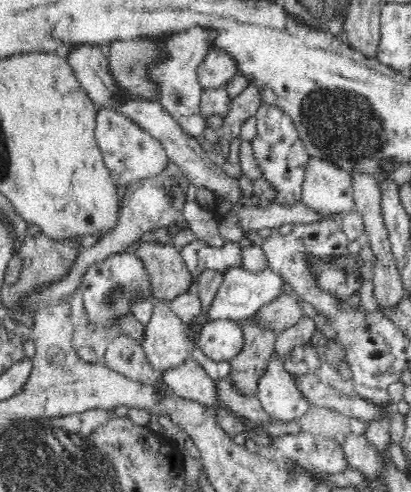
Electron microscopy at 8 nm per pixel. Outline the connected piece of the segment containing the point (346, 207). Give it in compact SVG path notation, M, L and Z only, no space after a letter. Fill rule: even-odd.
M310 156L301 201L321 216L339 217L355 210L351 173L333 162Z

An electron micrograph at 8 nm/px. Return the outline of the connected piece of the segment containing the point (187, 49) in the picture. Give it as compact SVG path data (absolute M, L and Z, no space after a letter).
M201 26L190 27L181 33L175 33L165 38L164 58L147 67L147 77L155 84L155 92L162 106L177 120L177 123L190 136L198 137L203 134L205 121L200 112L200 99L204 90L197 77L197 68L209 50L214 47L217 32Z

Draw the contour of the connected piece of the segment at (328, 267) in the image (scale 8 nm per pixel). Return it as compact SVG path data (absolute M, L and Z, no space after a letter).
M350 253L343 257L312 257L310 255L307 258L317 287L329 292L341 304L350 300L362 288L360 261L361 259L356 260Z

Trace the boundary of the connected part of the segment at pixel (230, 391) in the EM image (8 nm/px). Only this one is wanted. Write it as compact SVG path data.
M229 375L216 380L214 383L216 383L218 390L219 407L228 414L234 414L254 423L274 420L264 411L258 396L244 397L236 391Z

